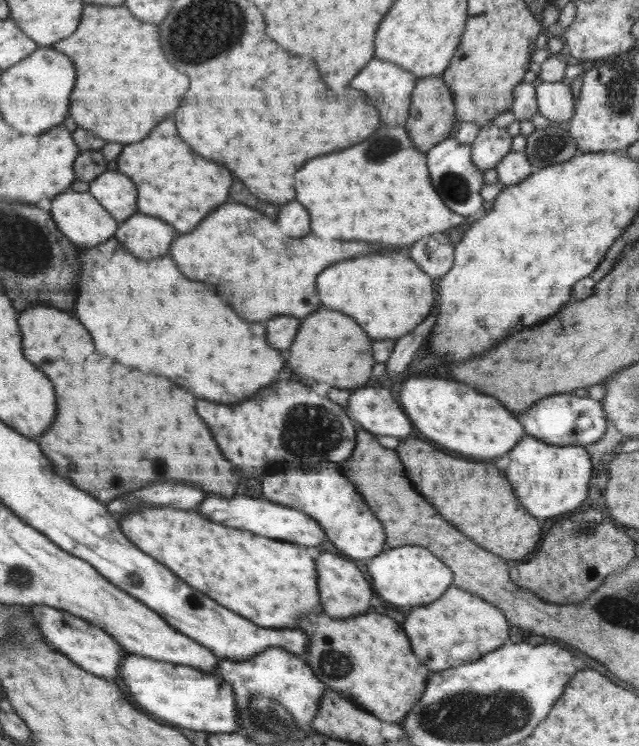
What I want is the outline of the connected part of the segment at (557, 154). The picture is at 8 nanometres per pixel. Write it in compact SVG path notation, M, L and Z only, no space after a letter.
M557 123L535 129L527 137L523 152L526 153L535 170L562 164L577 154L571 132L564 125Z

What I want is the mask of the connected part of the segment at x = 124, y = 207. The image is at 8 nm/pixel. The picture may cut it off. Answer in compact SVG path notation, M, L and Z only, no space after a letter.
M106 171L97 176L89 182L89 193L120 224L137 213L136 183L120 171Z

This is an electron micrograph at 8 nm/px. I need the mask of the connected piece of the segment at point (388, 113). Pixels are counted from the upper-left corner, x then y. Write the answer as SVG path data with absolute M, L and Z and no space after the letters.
M372 58L362 72L352 80L352 88L362 91L367 102L374 105L380 113L380 124L382 126L404 127L406 119L410 114L411 92L417 83L416 75L398 66L396 63Z

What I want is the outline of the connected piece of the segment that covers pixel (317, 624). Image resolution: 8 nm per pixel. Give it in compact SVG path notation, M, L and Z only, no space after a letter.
M322 612L322 614L304 616L300 620L298 629L310 638L307 654L304 654L302 658L310 665L317 680L320 680L326 688L334 689L340 695L344 695L358 708L378 717L378 720L402 724L406 713L412 710L412 707L422 697L424 687L430 677L428 668L412 654L410 642L406 638L404 630L392 618L374 614L374 612L366 612L356 618L338 620L338 618L330 618Z

